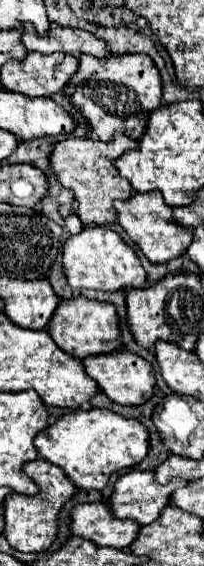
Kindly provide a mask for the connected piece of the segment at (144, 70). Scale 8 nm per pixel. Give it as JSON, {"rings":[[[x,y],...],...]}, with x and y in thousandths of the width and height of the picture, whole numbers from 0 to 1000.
{"rings":[[[387,97],[387,122],[368,136],[348,136],[348,143],[328,147],[328,157],[348,161],[348,182],[387,193],[397,207],[436,221],[426,239],[485,249],[534,249],[574,231],[681,249],[740,193],[770,193],[789,186],[789,136],[750,104],[711,97],[534,97],[515,104]]]}

